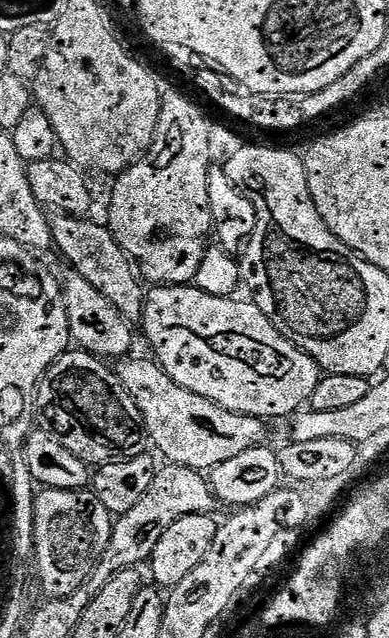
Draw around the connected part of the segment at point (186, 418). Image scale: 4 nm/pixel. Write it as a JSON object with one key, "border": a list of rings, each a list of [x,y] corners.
{"border":[[[134,355],[117,358],[114,373],[125,390],[136,399],[142,412],[145,432],[154,445],[166,456],[167,462],[189,469],[209,471],[249,449],[265,446],[267,422],[261,417],[233,413],[176,383],[166,370],[155,367],[149,360],[137,361]]]}

